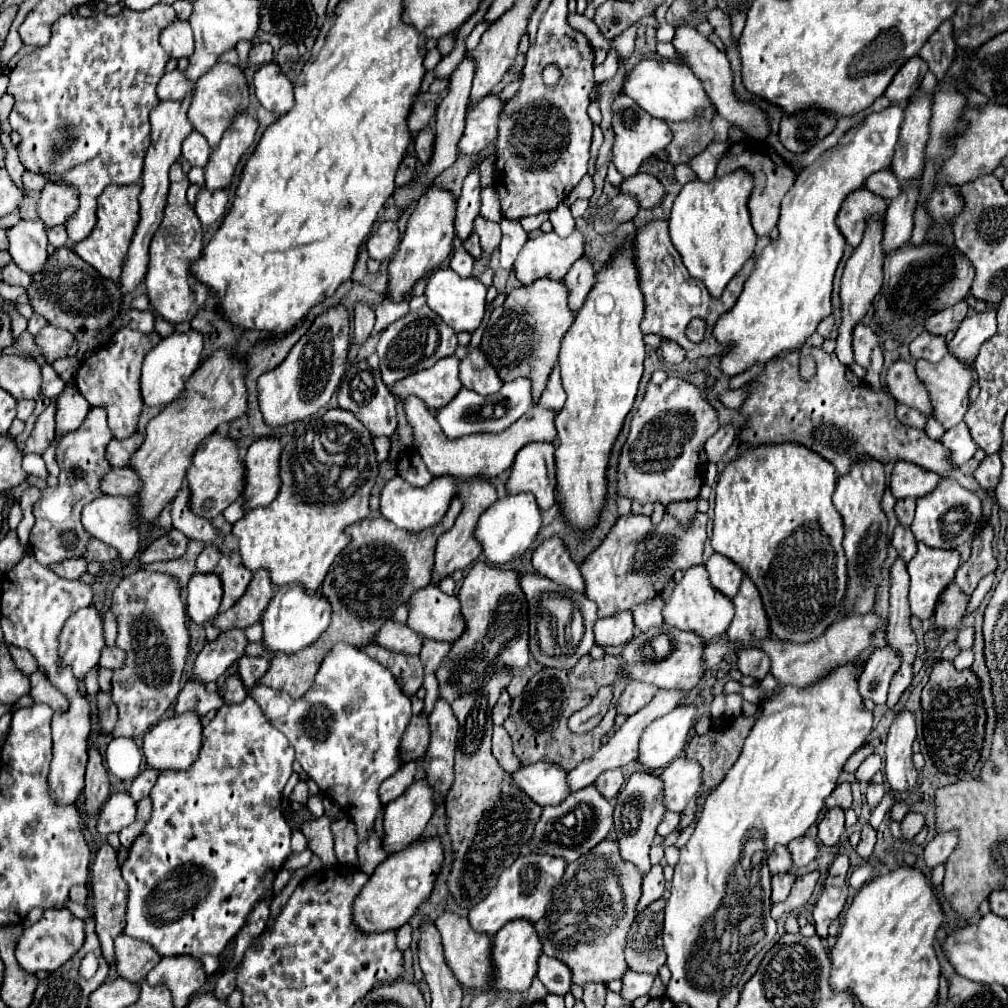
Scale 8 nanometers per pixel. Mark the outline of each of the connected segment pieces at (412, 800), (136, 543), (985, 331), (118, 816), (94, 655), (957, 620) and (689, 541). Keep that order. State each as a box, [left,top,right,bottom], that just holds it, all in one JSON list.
[[383,777,435,853],[83,495,141,561],[949,305,997,363],[97,793,137,835],[59,605,103,677],[935,583,969,631],[581,513,709,619]]

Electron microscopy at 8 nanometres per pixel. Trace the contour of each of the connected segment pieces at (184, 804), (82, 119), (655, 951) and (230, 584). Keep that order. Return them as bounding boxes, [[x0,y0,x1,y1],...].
[[121,695,295,959],[7,3,175,243],[625,897,665,975],[215,549,253,613]]

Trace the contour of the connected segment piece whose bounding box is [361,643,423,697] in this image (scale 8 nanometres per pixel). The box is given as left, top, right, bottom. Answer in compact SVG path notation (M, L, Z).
M373 643L363 647L361 651L365 651L369 657L373 657L381 665L385 665L409 697L415 695L415 691L421 687L421 683L423 683L423 665L419 661L419 657L399 655L399 653L393 653L389 649L381 649L381 645L373 645Z

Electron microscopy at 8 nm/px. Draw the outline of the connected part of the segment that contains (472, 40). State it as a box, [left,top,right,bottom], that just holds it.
[466,21,490,50]

